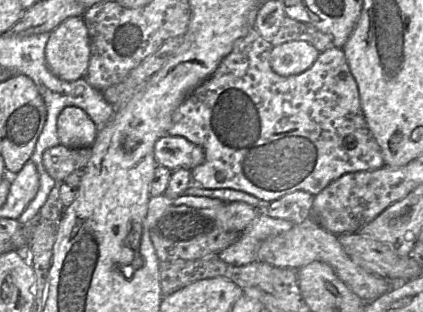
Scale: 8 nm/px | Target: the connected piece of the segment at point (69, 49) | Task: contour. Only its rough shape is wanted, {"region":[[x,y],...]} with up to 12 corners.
{"region":[[82,16],[50,32],[45,61],[65,81],[84,77],[89,58]]}

